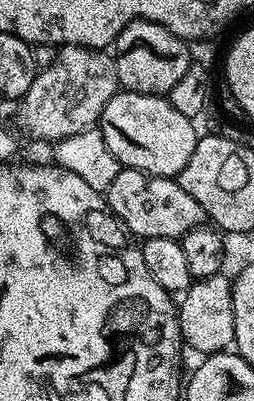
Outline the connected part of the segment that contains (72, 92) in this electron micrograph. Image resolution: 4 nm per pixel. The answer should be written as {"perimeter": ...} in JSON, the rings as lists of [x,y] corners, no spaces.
{"perimeter":[[[63,45],[54,61],[36,74],[28,92],[18,100],[19,127],[35,139],[60,141],[90,131],[96,126],[105,105],[120,90],[115,60],[98,47]]]}

